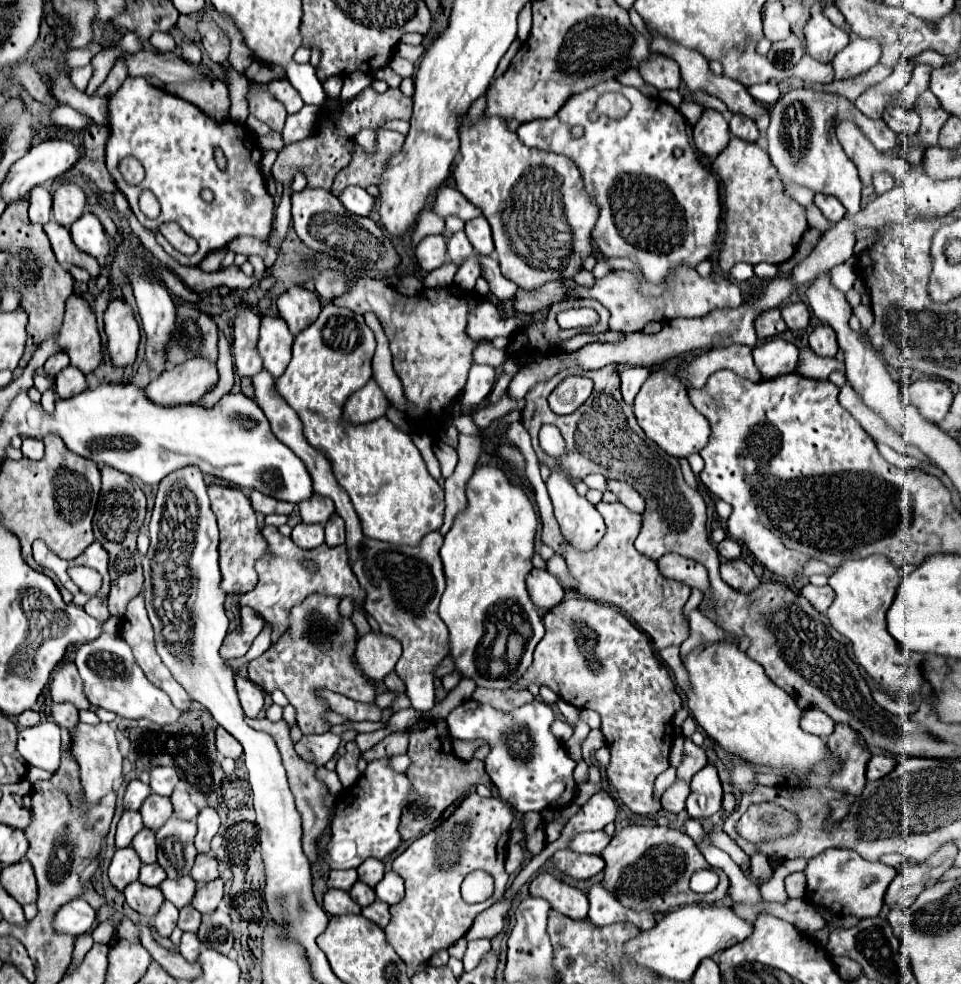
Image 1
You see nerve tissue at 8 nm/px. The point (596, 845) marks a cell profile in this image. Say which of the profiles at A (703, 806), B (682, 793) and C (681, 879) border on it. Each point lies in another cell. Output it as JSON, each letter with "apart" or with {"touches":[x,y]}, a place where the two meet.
{"A":"apart","B":"apart","C":{"touches":[606,845]}}

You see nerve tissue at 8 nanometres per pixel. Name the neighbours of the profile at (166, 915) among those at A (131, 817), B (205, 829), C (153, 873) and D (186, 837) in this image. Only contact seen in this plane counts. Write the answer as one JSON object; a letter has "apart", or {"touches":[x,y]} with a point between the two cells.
{"A":"apart","B":"apart","C":"apart","D":"apart"}

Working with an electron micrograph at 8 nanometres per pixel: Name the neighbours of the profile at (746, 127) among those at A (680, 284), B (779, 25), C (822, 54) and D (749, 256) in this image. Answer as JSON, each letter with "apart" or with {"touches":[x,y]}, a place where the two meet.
{"A":"apart","B":"apart","C":"apart","D":{"touches":[743,138]}}

